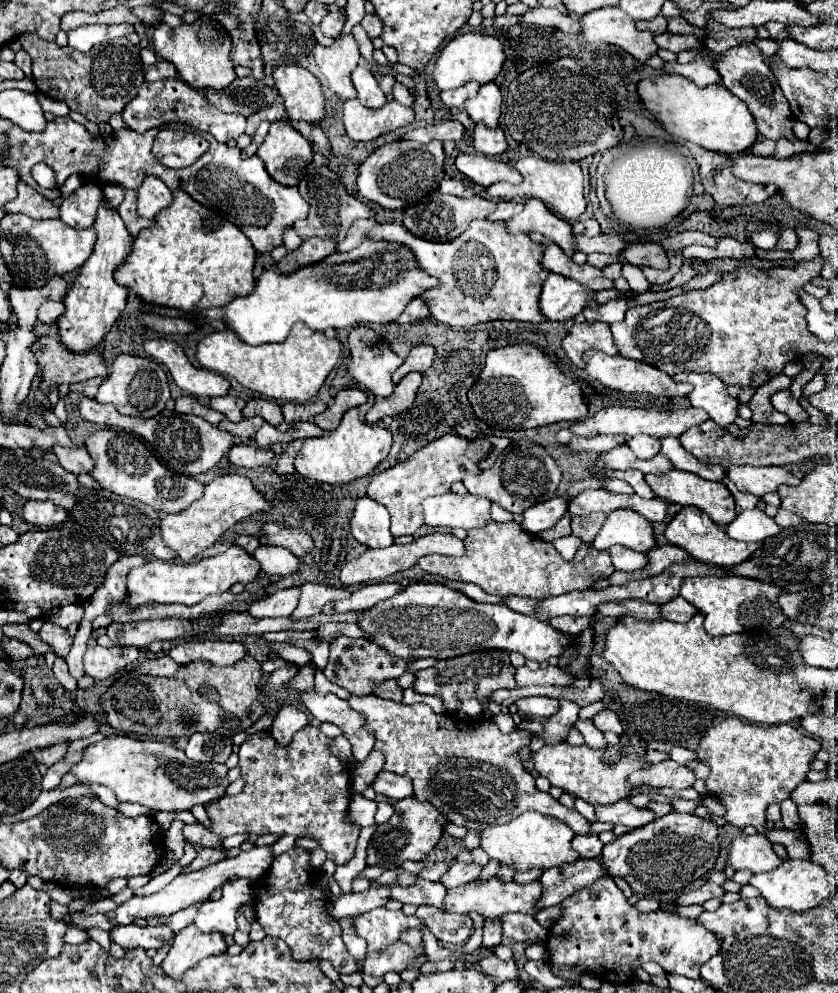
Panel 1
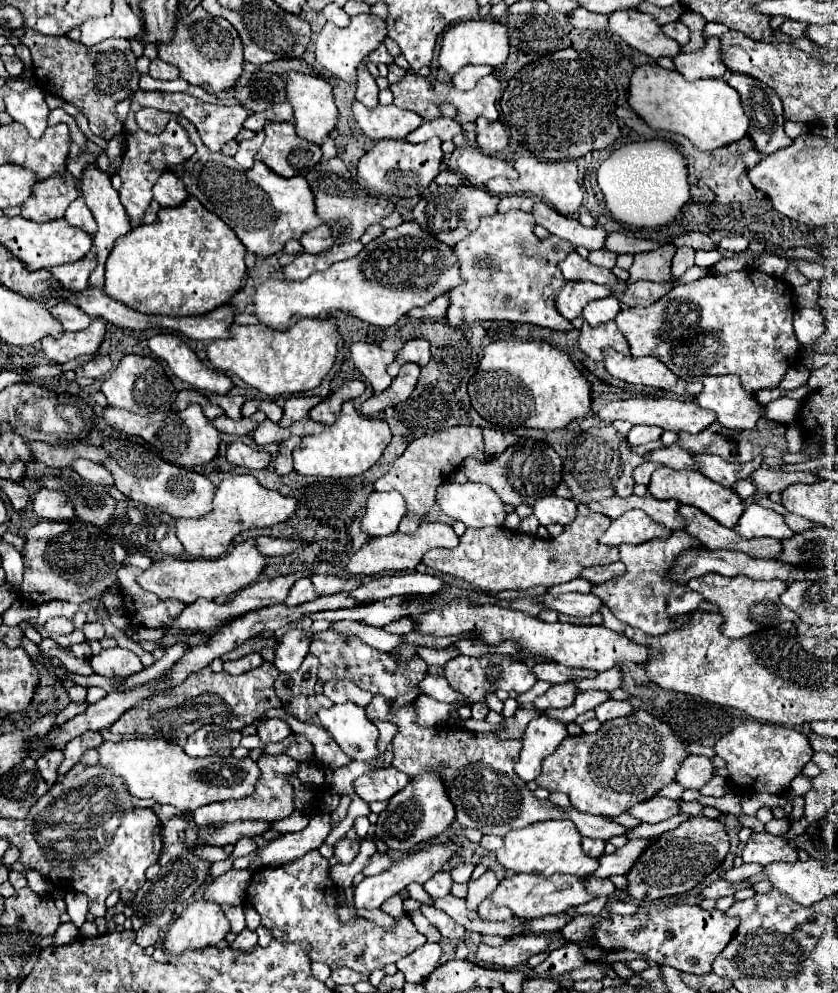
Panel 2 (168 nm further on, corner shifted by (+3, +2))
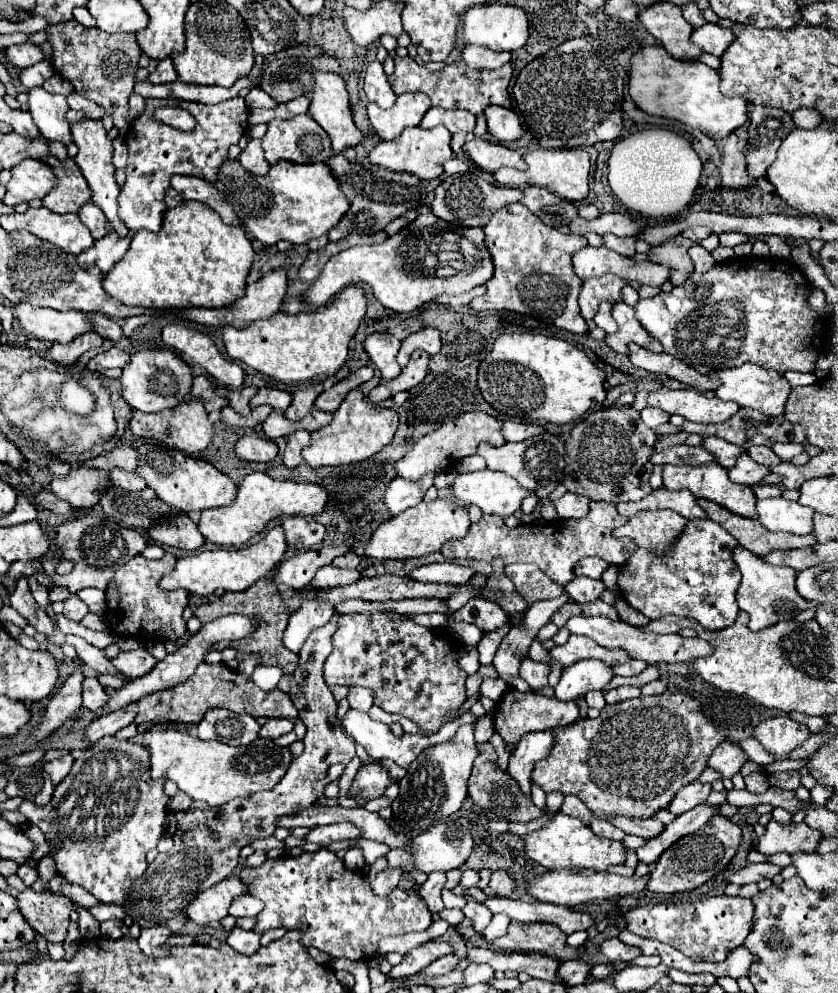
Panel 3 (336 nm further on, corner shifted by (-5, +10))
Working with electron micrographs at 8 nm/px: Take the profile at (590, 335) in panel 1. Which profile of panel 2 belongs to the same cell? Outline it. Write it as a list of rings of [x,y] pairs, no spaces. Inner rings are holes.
[[[614,320],[606,322],[606,324],[600,324],[598,328],[590,328],[588,324],[582,326],[582,330],[580,330],[580,350],[586,356],[590,356],[592,360],[604,360],[602,350],[606,346],[612,346],[620,354],[630,356],[628,340],[624,338],[624,334],[620,334],[620,330],[618,330]]]

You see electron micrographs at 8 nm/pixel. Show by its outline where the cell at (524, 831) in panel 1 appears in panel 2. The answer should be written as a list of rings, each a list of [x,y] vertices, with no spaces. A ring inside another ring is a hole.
[[[546,820],[546,822],[536,822],[532,826],[512,830],[504,836],[504,846],[496,852],[498,862],[506,870],[514,870],[516,874],[528,872],[528,874],[542,874],[542,876],[552,876],[552,874],[572,874],[578,878],[588,878],[596,866],[598,860],[584,854],[580,848],[580,834],[576,826],[570,820]]]

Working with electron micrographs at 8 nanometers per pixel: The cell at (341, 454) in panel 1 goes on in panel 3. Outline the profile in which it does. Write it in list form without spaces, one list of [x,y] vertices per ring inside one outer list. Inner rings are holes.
[[[356,388],[348,392],[346,400],[334,412],[334,420],[328,426],[312,432],[310,444],[302,450],[302,458],[312,468],[362,462],[378,454],[384,446],[388,446],[396,434],[396,428],[398,428],[398,414],[392,408],[382,408],[372,402],[366,402],[362,390]]]

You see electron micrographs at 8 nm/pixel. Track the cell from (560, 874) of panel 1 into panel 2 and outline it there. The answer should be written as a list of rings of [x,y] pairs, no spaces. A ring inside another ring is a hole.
[[[656,838],[628,840],[628,844],[618,848],[614,854],[600,856],[600,866],[592,876],[608,878],[612,874],[628,874],[628,870],[632,868],[632,862],[636,862],[636,858],[640,858],[640,854],[644,852],[644,846],[648,846],[648,842],[654,842],[654,840]]]

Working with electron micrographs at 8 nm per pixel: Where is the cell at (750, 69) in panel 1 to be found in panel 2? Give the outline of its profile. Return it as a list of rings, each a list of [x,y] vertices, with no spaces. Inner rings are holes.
[[[726,74],[726,82],[740,94],[740,102],[742,108],[746,112],[746,116],[750,118],[750,128],[748,128],[748,136],[754,140],[754,148],[762,154],[762,156],[770,156],[772,152],[786,148],[792,144],[792,138],[784,132],[784,116],[782,116],[782,102],[780,98],[776,98],[776,94],[772,94],[770,86],[764,86],[762,82],[758,82],[756,78],[744,76],[744,74]]]

